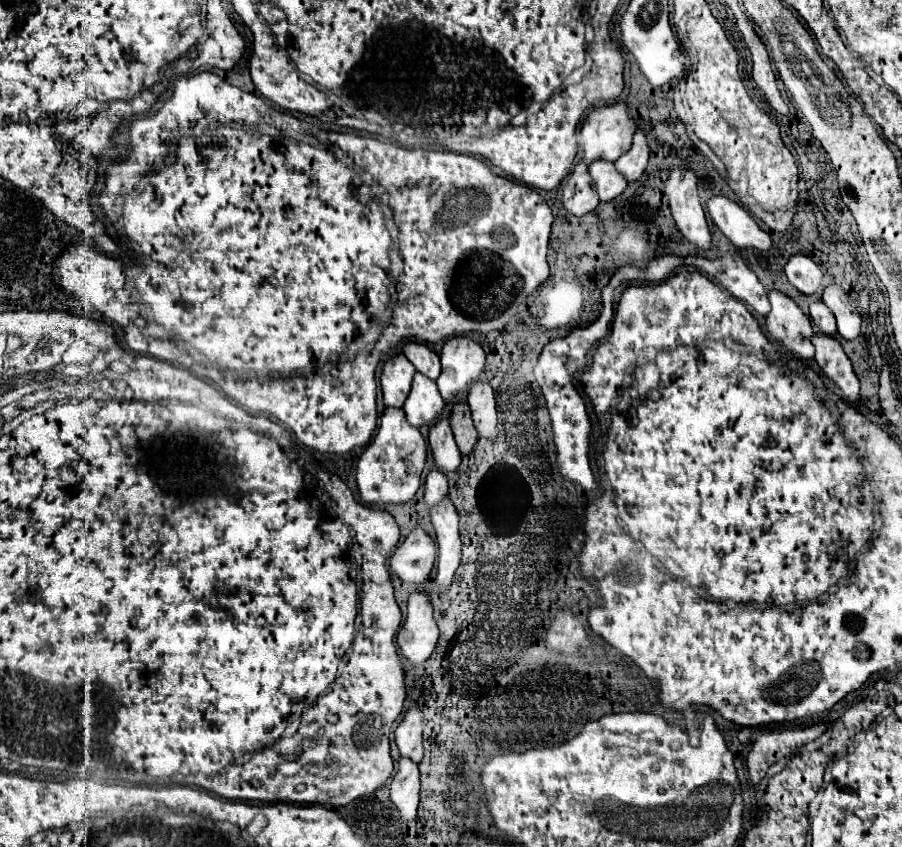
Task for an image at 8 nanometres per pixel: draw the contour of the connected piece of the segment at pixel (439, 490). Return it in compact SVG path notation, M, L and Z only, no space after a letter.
M435 468L425 478L425 506L433 508L447 498L447 478Z

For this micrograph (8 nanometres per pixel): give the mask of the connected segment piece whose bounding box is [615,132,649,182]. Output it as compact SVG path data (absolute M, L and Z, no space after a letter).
M635 132L631 150L627 154L623 154L615 162L615 168L617 168L617 172L621 176L627 178L627 182L635 182L635 180L639 180L643 176L643 172L647 168L647 158L649 158L647 140L645 140L643 132Z

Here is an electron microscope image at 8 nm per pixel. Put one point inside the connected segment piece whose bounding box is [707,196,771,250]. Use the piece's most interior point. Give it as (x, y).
(732, 219)

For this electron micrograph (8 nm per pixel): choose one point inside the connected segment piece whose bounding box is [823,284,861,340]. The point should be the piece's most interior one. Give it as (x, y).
(848, 320)

